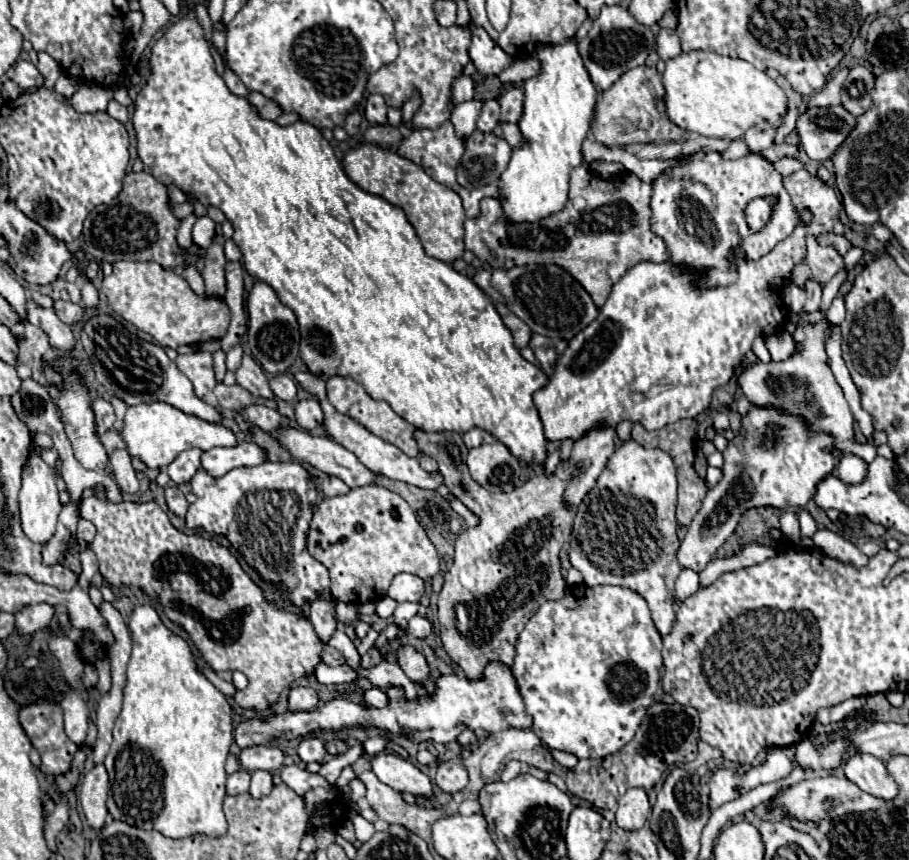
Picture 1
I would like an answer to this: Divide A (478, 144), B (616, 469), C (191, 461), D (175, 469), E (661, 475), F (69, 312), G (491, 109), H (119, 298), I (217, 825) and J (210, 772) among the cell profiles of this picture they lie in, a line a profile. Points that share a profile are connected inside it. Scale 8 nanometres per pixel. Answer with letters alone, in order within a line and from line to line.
A
B E
C D
F
G
H
I J

